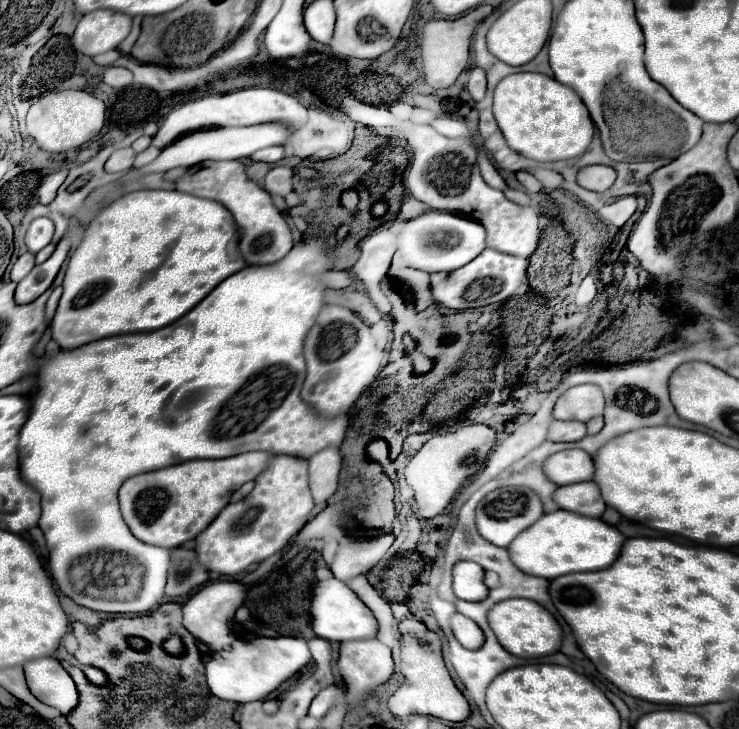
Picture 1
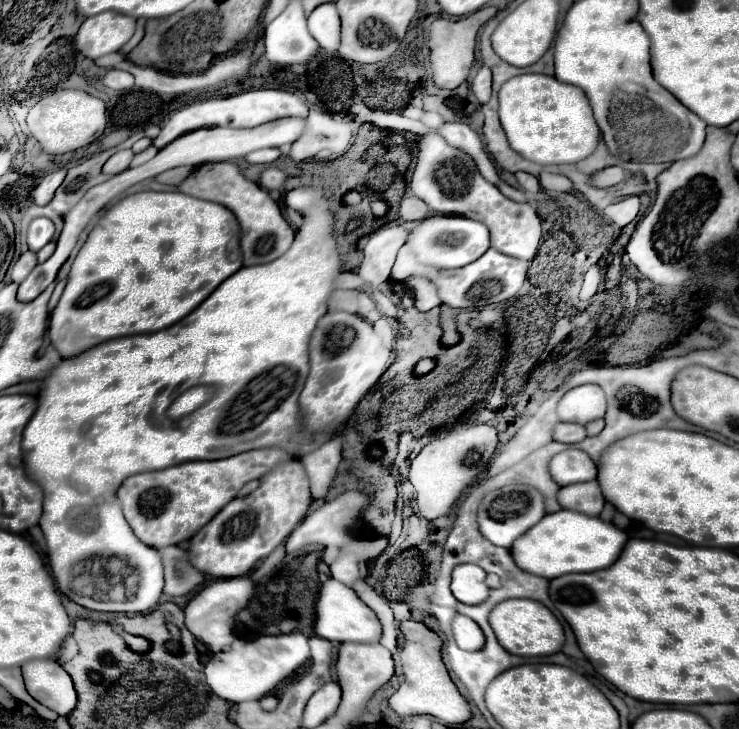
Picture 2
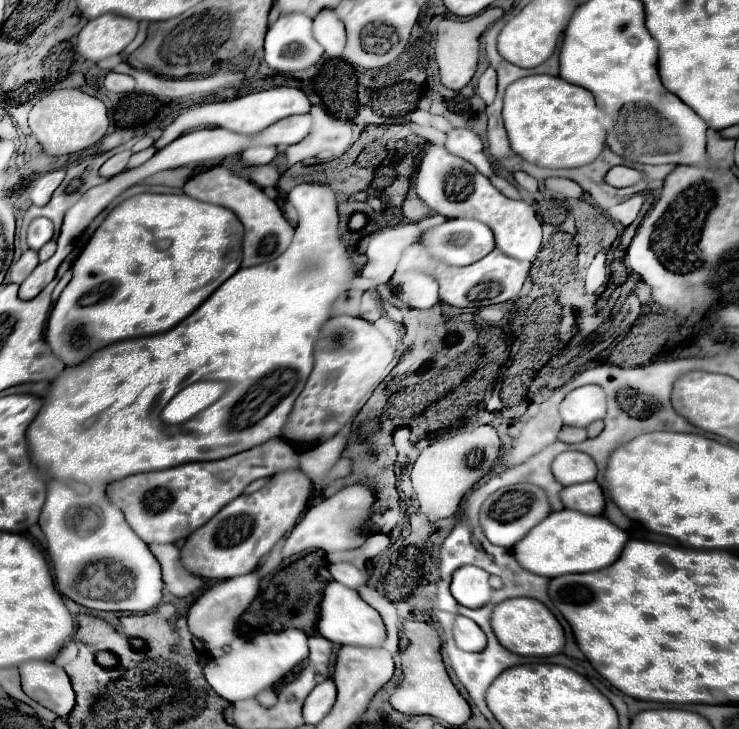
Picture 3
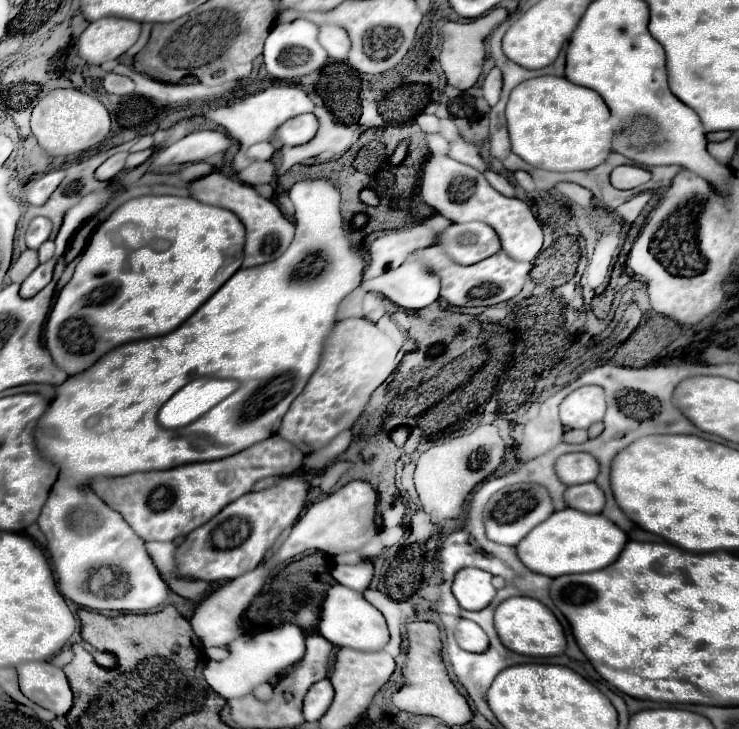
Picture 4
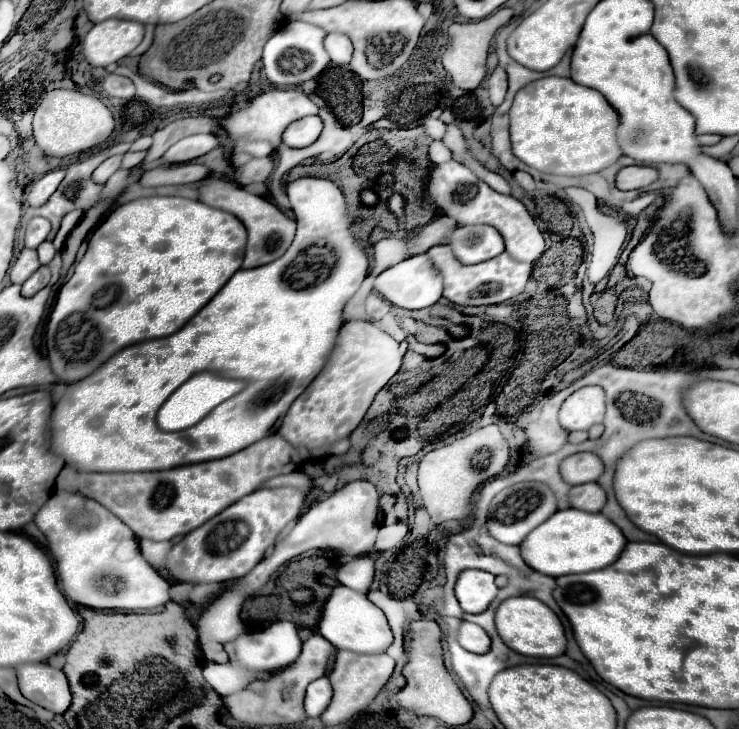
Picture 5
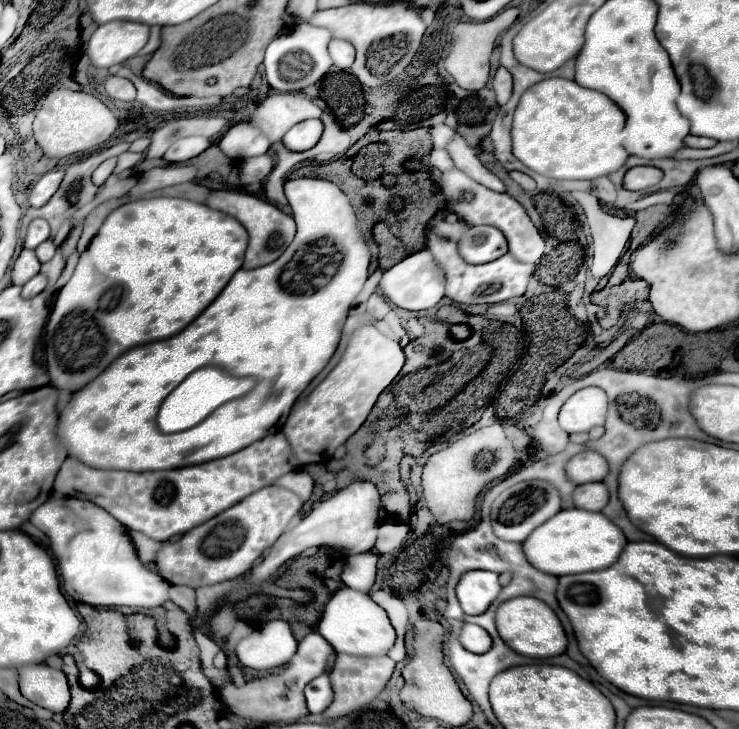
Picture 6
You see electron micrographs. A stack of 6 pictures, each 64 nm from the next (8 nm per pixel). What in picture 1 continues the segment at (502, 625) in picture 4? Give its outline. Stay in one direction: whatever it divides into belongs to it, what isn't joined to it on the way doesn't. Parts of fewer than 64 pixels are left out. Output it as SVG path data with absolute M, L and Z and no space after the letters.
M510 598L504 602L498 602L488 612L488 624L500 644L520 658L542 658L548 654L554 654L560 650L562 642L562 628L556 622L556 618L538 602L526 600L526 598Z

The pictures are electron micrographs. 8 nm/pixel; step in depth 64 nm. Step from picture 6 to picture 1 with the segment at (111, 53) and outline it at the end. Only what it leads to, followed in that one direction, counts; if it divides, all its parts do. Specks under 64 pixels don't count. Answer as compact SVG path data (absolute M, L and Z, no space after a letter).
M94 10L80 18L70 38L74 50L96 56L118 48L118 44L130 34L132 16L114 10Z

